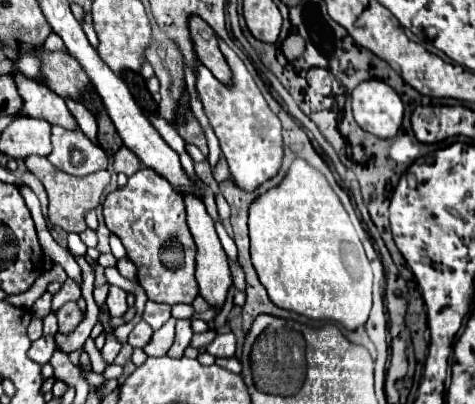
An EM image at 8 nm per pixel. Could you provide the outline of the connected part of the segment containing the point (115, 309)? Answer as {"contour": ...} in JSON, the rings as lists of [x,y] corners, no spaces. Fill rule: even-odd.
{"contour":[[[110,285],[106,303],[108,303],[108,309],[110,309],[110,315],[112,315],[112,317],[122,317],[124,311],[128,309],[128,305],[126,305],[126,295],[128,295],[128,293],[126,293],[124,289],[120,289],[120,287],[116,287],[116,285]]]}

